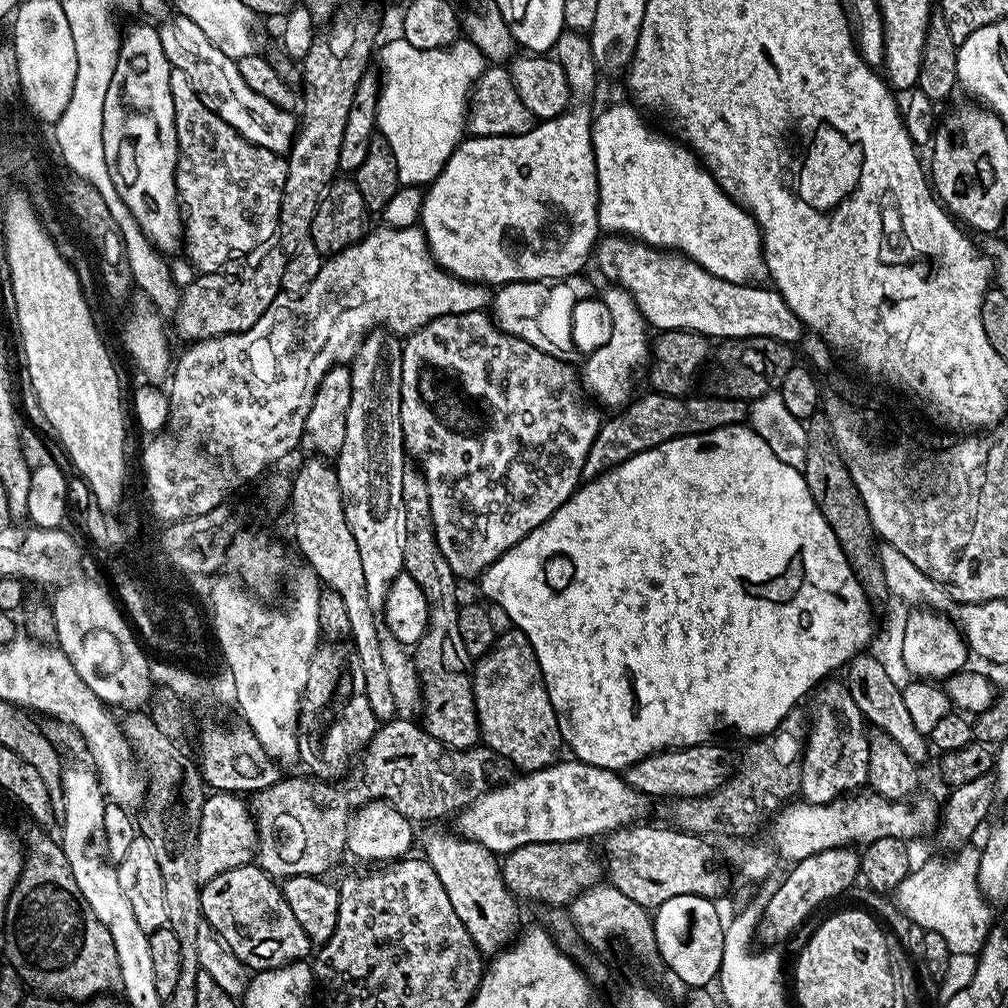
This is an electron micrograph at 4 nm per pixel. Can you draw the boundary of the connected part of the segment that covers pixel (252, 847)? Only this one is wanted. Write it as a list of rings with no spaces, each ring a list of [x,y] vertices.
[[[217,791],[205,799],[196,847],[196,876],[201,882],[218,878],[218,874],[226,874],[226,870],[253,863],[258,847],[256,821],[252,818],[251,807],[240,800],[243,799],[237,793]]]

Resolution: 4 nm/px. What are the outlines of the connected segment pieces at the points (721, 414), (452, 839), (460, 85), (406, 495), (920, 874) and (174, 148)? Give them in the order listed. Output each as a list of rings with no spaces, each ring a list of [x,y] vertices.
[[[649,391],[646,395],[642,394],[633,399],[621,412],[611,415],[614,417],[610,420],[605,419],[586,456],[582,478],[590,481],[622,462],[628,461],[634,454],[657,448],[663,442],[672,441],[678,437],[708,433],[710,430],[721,429],[726,425],[740,424],[748,417],[749,401],[717,396],[694,397],[662,395]]]
[[[450,830],[430,831],[424,838],[422,852],[446,889],[450,906],[454,906],[454,914],[462,918],[462,926],[466,926],[470,938],[481,953],[495,954],[511,945],[521,927],[520,912],[516,909],[517,897],[513,896],[500,877],[501,863],[497,855],[480,843],[474,843]]]
[[[402,38],[393,42],[392,52],[384,56],[376,127],[390,150],[394,150],[401,185],[427,186],[446,166],[452,151],[465,139],[468,97],[485,67],[486,59],[468,38],[434,50],[418,50],[418,46],[410,46]]]
[[[405,467],[402,474],[403,537],[402,562],[404,571],[418,582],[428,603],[428,625],[424,636],[414,645],[416,679],[422,697],[422,727],[438,742],[451,748],[466,750],[481,743],[480,723],[472,689],[473,665],[462,646],[462,634],[458,634],[458,614],[461,605],[456,604],[458,577],[450,570],[450,562],[438,546],[434,534],[434,522],[430,514],[430,490],[419,467]]]
[[[963,846],[951,855],[954,857],[946,861],[934,858],[922,866],[917,865],[894,893],[901,910],[920,930],[941,934],[952,953],[946,966],[946,974],[938,980],[941,1001],[954,998],[958,990],[966,990],[966,986],[970,986],[976,973],[976,955],[984,948],[994,922],[993,909],[981,893],[978,882],[980,850],[973,846]]]
[[[144,23],[146,24],[136,24],[129,32],[123,33],[114,78],[106,94],[102,146],[106,150],[106,166],[110,170],[114,190],[118,190],[130,214],[134,214],[138,226],[142,226],[148,241],[161,254],[179,253],[184,239],[184,222],[180,202],[176,199],[176,163],[180,151],[176,133],[176,111],[172,97],[174,69],[162,50],[159,31],[151,23]]]

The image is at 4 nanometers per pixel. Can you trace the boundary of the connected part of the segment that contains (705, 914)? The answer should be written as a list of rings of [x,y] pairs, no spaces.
[[[698,896],[670,898],[654,912],[652,925],[663,967],[668,967],[689,989],[708,988],[719,977],[725,921],[711,899]]]

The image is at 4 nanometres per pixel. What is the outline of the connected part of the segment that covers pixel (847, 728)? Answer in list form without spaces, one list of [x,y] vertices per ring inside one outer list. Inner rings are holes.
[[[840,678],[825,679],[810,696],[812,708],[799,791],[809,804],[828,804],[863,789],[868,783],[870,732],[863,714],[854,706],[854,698],[850,698],[847,683],[836,679]]]

